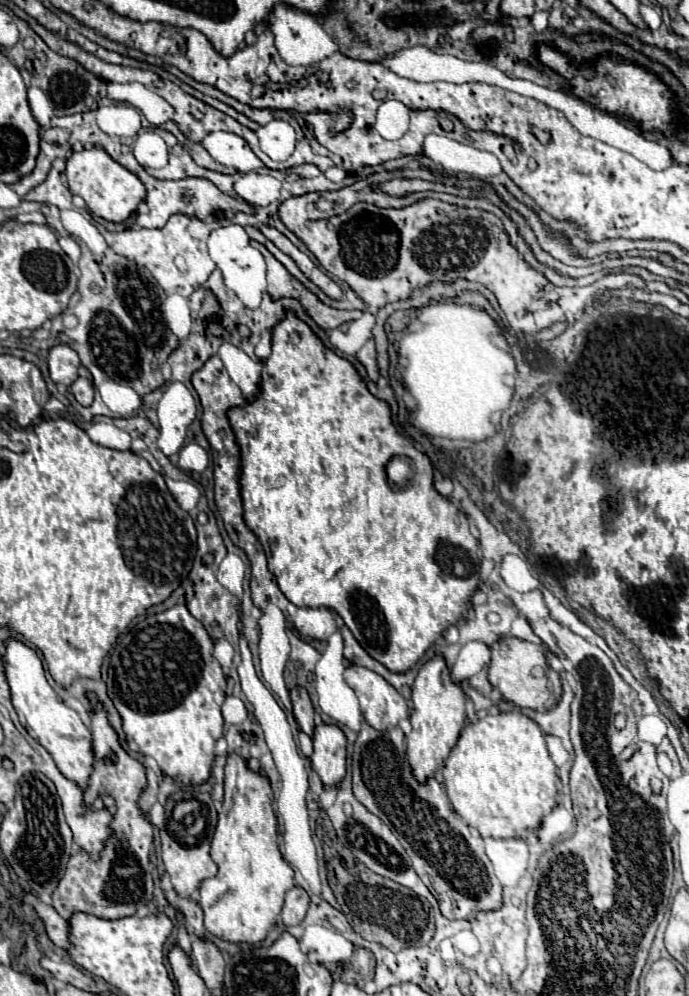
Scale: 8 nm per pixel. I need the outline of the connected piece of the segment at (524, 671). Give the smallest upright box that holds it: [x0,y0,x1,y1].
[488,636,562,712]

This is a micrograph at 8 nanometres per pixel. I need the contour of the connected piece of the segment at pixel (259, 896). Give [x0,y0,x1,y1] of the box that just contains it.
[200,754,294,944]

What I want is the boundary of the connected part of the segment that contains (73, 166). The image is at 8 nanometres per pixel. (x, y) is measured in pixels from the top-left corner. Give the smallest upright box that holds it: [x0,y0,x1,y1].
[66,148,146,222]

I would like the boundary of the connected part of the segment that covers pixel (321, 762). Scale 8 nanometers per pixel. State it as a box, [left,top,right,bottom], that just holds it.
[312,724,346,786]

